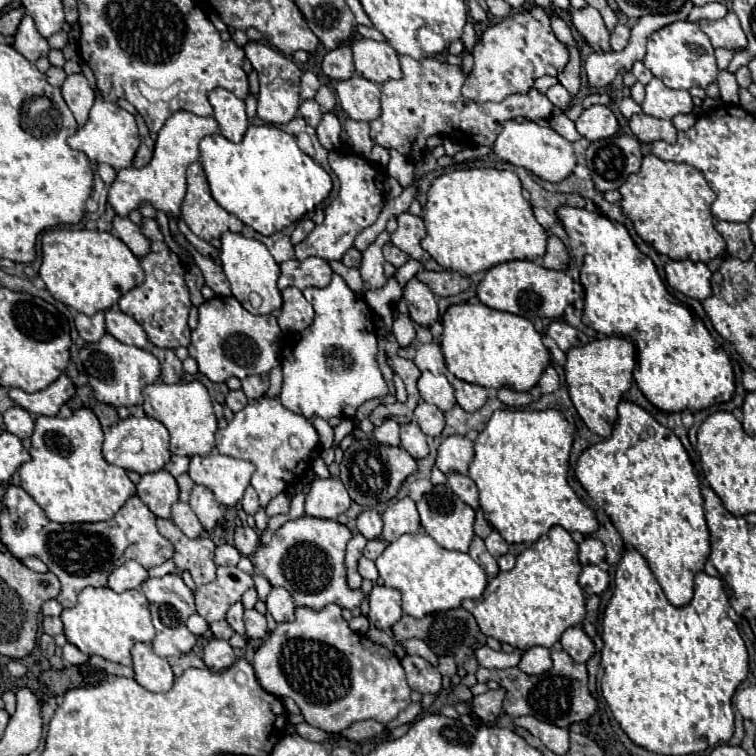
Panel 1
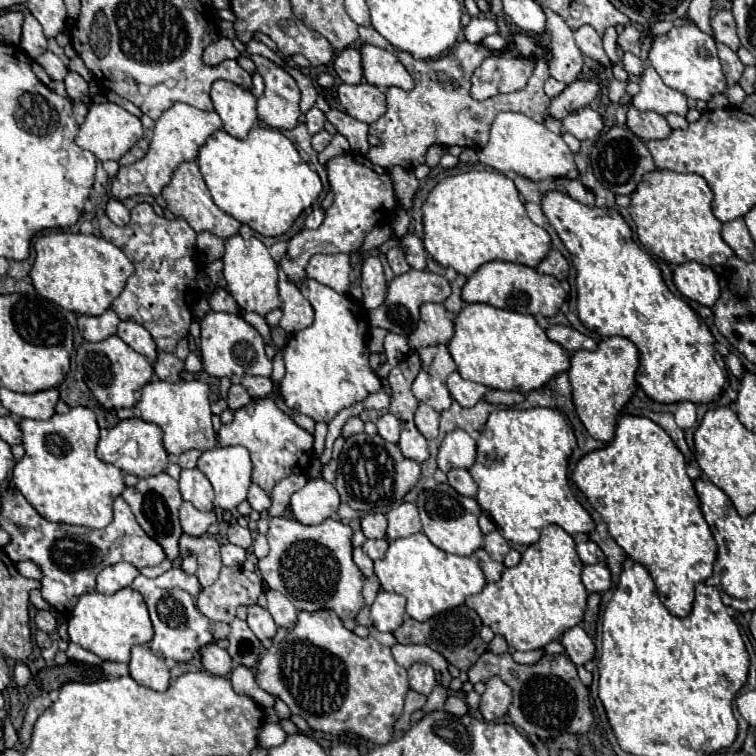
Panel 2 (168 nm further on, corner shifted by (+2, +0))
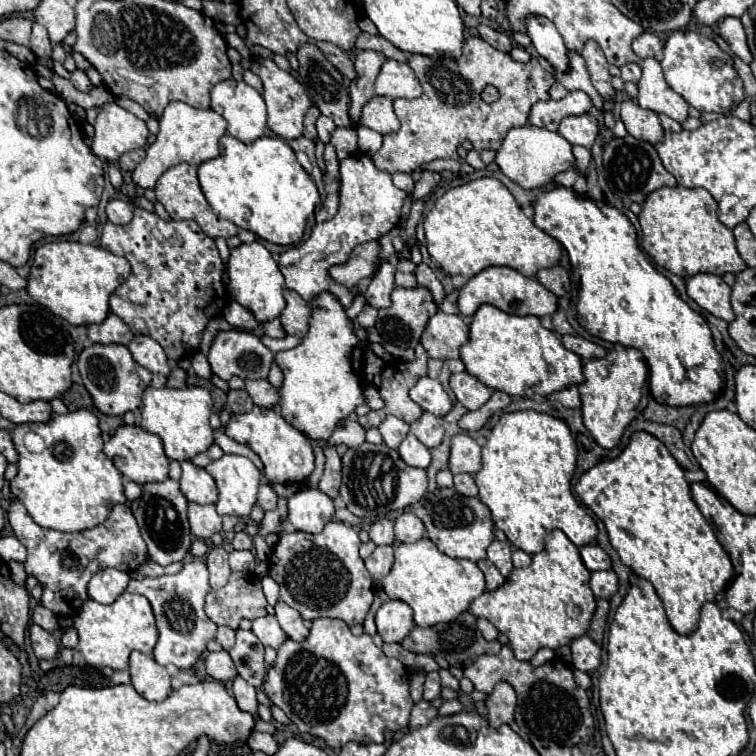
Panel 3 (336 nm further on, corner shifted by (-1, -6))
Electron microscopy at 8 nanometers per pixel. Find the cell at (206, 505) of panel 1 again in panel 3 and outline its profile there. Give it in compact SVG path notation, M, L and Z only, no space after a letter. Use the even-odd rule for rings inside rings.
M189 460L181 462L181 468L183 468L183 476L179 484L181 484L183 496L195 504L215 504L217 488L213 478L203 468L193 466Z

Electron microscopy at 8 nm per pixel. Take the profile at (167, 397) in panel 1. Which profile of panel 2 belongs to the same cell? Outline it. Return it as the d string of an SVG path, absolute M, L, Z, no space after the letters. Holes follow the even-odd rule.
M152 380L142 388L142 400L138 402L142 420L158 424L164 432L164 448L170 454L180 456L186 450L212 450L216 446L216 434L210 422L210 402L208 402L208 384L200 380L192 382L162 382Z

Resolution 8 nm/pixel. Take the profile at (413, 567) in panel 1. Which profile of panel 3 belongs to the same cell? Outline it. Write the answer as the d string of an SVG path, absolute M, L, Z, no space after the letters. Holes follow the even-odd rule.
M429 538L413 544L395 546L395 562L383 578L383 590L389 598L407 602L415 612L415 624L421 628L455 620L469 608L469 602L485 592L483 572L471 560L455 560L437 550Z

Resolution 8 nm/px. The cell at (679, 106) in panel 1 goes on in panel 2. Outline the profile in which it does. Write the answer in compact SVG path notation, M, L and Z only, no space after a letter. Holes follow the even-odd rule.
M650 64L646 66L646 70L642 74L640 92L632 98L632 104L642 112L652 110L652 112L658 112L662 116L670 114L670 112L686 116L686 112L688 112L686 96L668 88Z

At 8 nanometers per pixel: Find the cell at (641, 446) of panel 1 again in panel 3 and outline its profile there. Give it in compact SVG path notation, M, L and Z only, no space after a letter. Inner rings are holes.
M635 432L627 448L617 458L601 460L591 470L587 470L575 484L575 492L581 502L603 520L611 546L617 550L621 562L655 586L671 626L679 634L691 634L699 622L699 610L703 602L713 602L715 594L725 590L733 576L733 566L727 552L717 542L711 524L699 512L691 496L689 482L685 480L685 472L667 446L663 446L663 442L659 442L659 438L653 434Z

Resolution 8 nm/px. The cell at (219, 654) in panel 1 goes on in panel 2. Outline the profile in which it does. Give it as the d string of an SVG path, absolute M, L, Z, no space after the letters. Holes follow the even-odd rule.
M214 642L202 648L202 664L210 674L216 676L228 676L232 672L232 658Z

